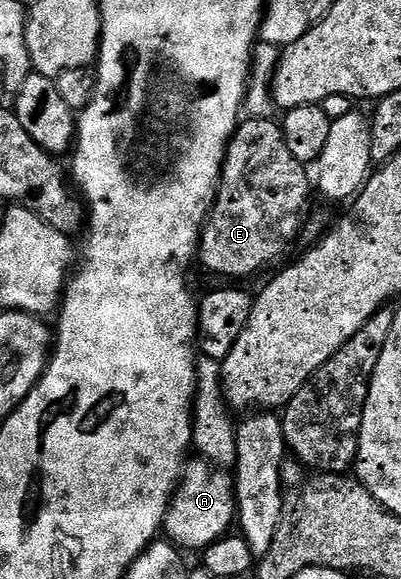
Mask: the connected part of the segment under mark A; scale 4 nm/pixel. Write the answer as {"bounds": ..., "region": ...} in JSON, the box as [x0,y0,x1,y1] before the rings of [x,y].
{"bounds":[166,461,237,548],"region":[[[188,461],[183,477],[179,479],[179,485],[175,488],[175,494],[171,497],[171,504],[167,508],[166,537],[183,548],[210,546],[216,539],[228,533],[230,526],[227,525],[230,522],[232,525],[237,518],[235,483],[232,475],[230,473],[227,475],[223,471],[226,469],[216,468],[210,461],[202,461]]]}

